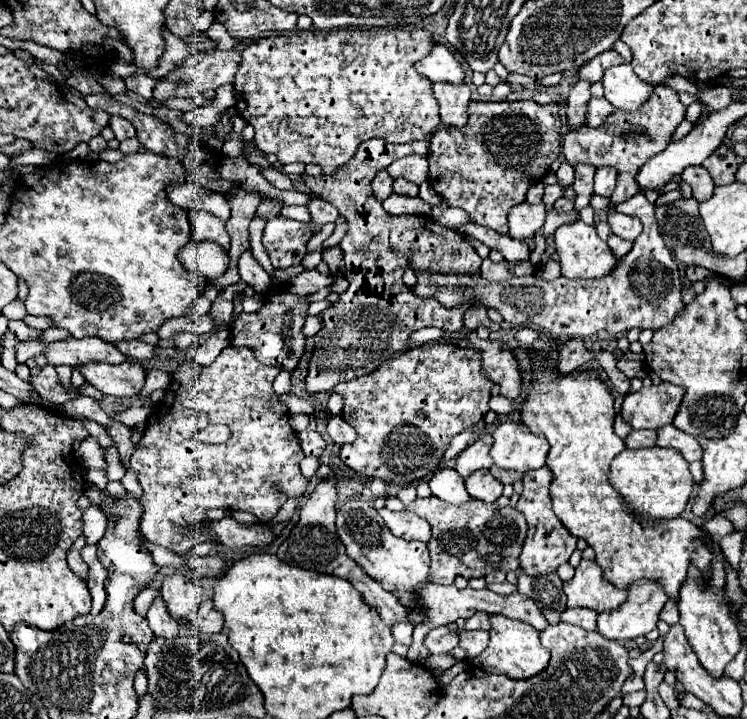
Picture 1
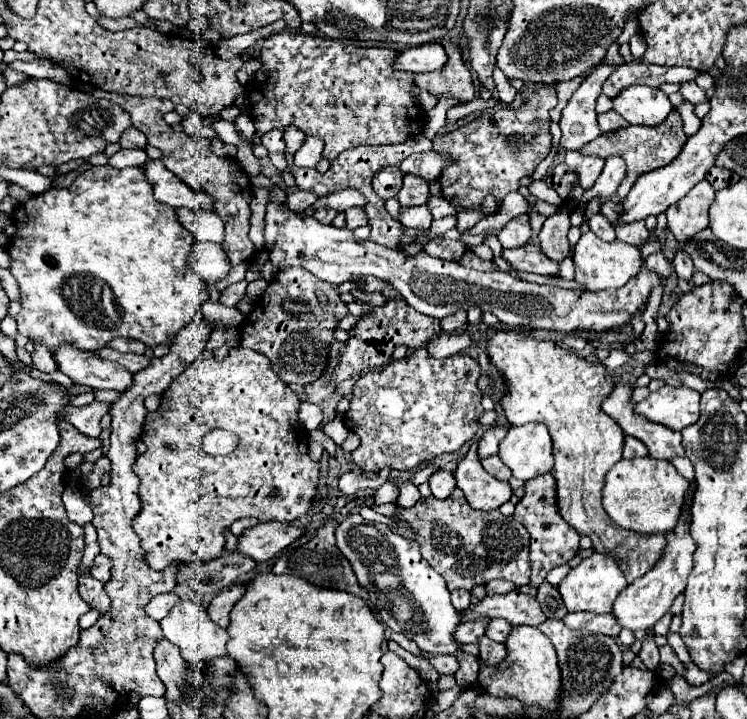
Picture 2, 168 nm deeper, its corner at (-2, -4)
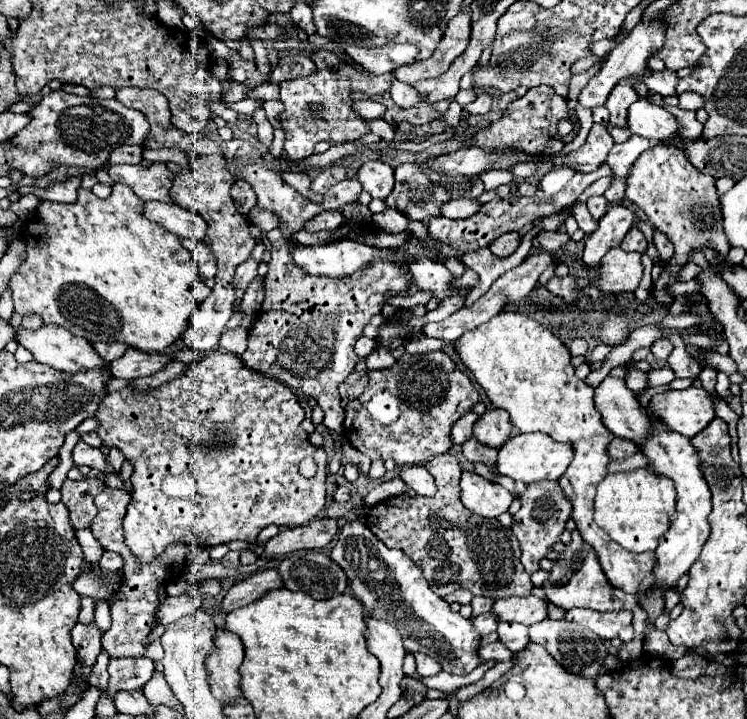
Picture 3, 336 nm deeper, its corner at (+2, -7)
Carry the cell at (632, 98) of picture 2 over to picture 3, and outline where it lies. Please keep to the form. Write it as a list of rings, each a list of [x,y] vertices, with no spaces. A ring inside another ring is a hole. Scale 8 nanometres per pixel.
[[[639,99],[629,107],[629,131],[639,137],[651,141],[665,141],[675,137],[679,129],[679,121],[669,111],[645,99]]]

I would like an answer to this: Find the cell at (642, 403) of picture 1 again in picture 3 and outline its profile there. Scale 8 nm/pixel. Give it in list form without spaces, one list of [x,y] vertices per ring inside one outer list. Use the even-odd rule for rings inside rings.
[[[703,387],[655,395],[649,407],[653,415],[657,415],[671,431],[677,431],[689,439],[703,431],[717,417],[713,399]]]

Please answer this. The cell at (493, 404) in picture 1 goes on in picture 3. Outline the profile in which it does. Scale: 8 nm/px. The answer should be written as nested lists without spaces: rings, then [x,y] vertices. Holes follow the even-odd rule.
[[[465,413],[457,423],[453,423],[453,445],[461,445],[465,439],[471,437],[471,429],[473,423],[479,419],[479,415],[475,413]]]

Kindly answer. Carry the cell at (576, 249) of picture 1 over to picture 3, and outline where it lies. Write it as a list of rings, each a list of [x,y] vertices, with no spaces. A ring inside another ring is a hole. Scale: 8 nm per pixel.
[[[621,247],[611,249],[599,267],[599,277],[593,275],[595,285],[603,293],[633,293],[643,277],[641,253],[625,253]]]

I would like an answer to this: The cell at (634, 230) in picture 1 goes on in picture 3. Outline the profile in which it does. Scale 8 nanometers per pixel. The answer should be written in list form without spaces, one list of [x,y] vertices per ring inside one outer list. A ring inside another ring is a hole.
[[[631,227],[629,233],[625,235],[623,243],[621,243],[621,249],[623,251],[639,251],[639,253],[645,253],[647,239],[645,239],[645,235],[637,227]]]

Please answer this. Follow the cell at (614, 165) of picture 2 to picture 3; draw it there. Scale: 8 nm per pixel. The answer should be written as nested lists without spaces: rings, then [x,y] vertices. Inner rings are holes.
[[[631,135],[625,143],[621,145],[613,145],[613,149],[609,151],[607,155],[607,165],[613,169],[615,177],[627,177],[635,159],[645,151],[649,149],[651,143],[649,139],[643,139],[643,137],[637,137],[637,135]]]

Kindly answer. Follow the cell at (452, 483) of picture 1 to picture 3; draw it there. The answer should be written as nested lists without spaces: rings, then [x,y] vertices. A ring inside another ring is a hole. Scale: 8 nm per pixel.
[[[421,465],[401,469],[399,479],[405,481],[405,485],[409,485],[417,495],[433,495],[435,493],[435,481],[429,475],[429,471]]]

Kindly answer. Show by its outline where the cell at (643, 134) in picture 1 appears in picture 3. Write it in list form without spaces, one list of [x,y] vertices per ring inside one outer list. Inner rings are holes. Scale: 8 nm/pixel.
[[[663,141],[639,155],[633,171],[627,177],[627,199],[633,201],[649,217],[653,227],[663,231],[675,247],[673,257],[667,261],[667,273],[661,273],[659,279],[653,281],[651,291],[651,297],[657,305],[669,307],[675,297],[667,291],[667,287],[679,283],[679,271],[685,263],[689,263],[691,251],[707,247],[719,255],[727,255],[731,249],[721,227],[721,203],[715,179],[693,169],[681,147],[673,147]]]

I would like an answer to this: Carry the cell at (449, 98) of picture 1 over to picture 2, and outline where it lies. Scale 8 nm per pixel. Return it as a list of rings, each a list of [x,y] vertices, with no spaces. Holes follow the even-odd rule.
[[[453,42],[445,44],[445,52],[449,56],[445,68],[439,70],[439,72],[417,74],[415,76],[415,84],[421,90],[433,94],[437,100],[455,98],[455,100],[459,100],[459,104],[467,104],[467,102],[471,102],[475,98],[473,96],[475,88],[473,88],[471,72],[463,64],[461,52],[459,52],[459,48]]]

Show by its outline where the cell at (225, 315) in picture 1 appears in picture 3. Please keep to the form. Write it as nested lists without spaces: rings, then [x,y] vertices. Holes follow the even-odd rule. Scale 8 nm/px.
[[[253,257],[243,261],[235,271],[235,287],[245,289],[257,277],[257,267],[259,267],[259,261],[255,261]]]

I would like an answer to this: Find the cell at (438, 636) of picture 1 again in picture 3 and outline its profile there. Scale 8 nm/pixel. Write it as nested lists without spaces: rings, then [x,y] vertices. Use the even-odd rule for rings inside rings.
[[[483,613],[479,617],[473,617],[473,625],[483,633],[483,635],[489,635],[497,629],[497,615],[491,615],[491,613]]]

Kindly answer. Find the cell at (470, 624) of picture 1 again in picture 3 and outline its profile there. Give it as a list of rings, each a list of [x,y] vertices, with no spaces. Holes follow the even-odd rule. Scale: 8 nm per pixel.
[[[499,623],[499,641],[511,651],[511,653],[519,653],[527,647],[529,643],[529,635],[527,635],[527,627],[521,623]]]

